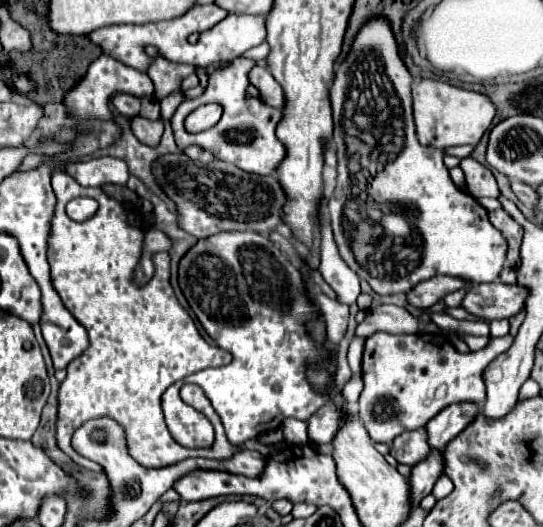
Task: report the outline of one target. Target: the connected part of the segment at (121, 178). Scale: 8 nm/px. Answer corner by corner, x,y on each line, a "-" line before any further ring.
95,158
89,162
73,162
67,172
81,184
81,186
101,186
101,184
115,184
125,186
129,178
129,166
121,158

